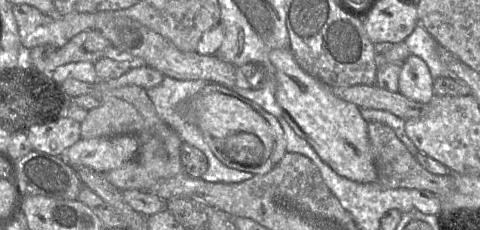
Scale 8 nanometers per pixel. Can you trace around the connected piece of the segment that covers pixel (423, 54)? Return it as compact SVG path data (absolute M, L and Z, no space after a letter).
M420 23L403 42L409 48L411 55L421 58L427 64L434 80L438 77L448 77L448 71L442 66L438 56L440 44Z

